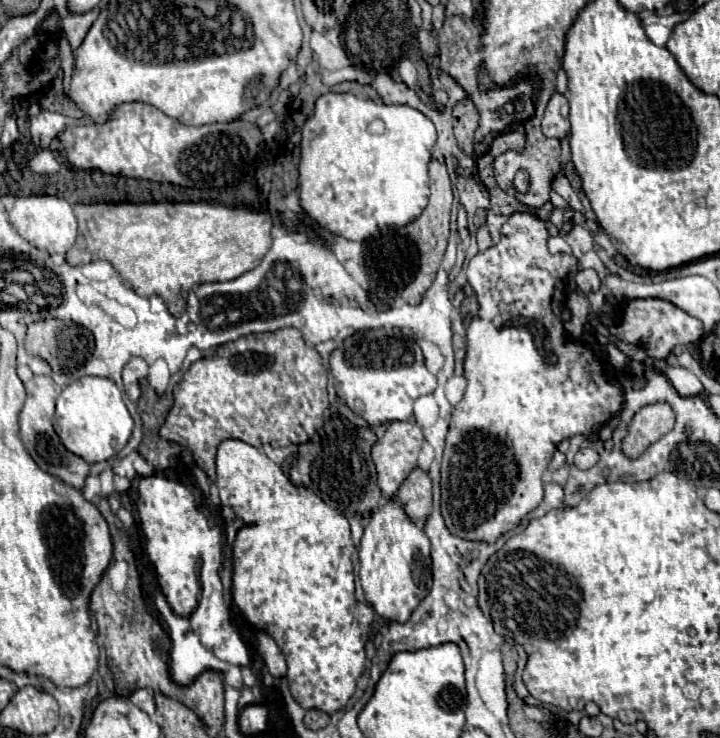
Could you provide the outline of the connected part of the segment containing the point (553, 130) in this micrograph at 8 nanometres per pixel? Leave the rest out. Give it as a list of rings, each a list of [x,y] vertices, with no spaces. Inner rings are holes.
[[[554,94],[548,102],[544,120],[542,120],[542,132],[546,136],[564,138],[569,133],[570,122],[568,122],[568,100],[562,94]]]

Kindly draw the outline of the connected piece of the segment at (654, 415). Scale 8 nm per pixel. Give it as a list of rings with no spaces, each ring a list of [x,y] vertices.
[[[648,404],[640,408],[630,426],[628,436],[622,440],[622,450],[628,458],[638,458],[650,444],[666,436],[674,428],[674,412],[668,404]]]

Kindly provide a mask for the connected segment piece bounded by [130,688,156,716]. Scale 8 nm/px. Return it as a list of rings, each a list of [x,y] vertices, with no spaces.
[[[136,690],[136,692],[132,692],[132,696],[130,696],[130,700],[140,708],[140,710],[144,710],[146,714],[154,714],[156,712],[156,708],[154,708],[154,696],[152,696],[152,692],[150,690]]]

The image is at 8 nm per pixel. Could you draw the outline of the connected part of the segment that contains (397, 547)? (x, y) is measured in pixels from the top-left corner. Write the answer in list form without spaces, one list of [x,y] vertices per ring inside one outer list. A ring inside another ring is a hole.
[[[388,500],[384,506],[372,512],[370,524],[364,528],[360,542],[360,582],[366,600],[386,620],[406,622],[412,610],[428,594],[432,586],[430,572],[430,540],[404,512],[396,500]]]

